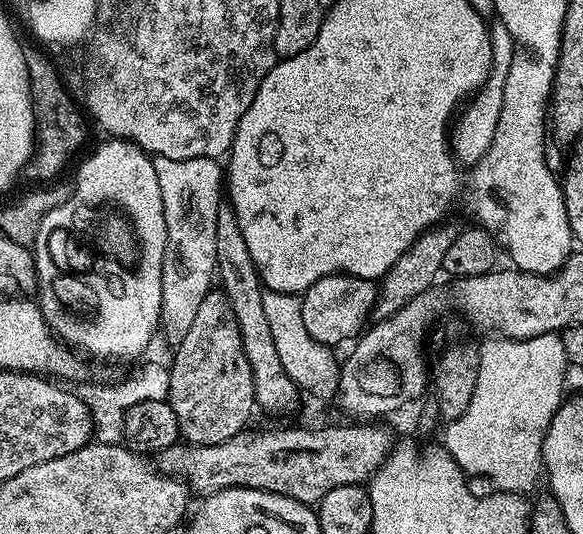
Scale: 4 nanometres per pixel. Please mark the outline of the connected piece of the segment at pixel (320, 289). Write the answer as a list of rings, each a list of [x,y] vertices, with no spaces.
[[[328,274],[315,280],[315,284],[311,284],[311,288],[300,295],[303,328],[307,328],[307,332],[311,332],[315,340],[330,348],[337,348],[340,342],[348,343],[356,339],[366,325],[365,320],[370,319],[373,305],[377,302],[378,289],[378,283],[374,279],[351,274]]]

